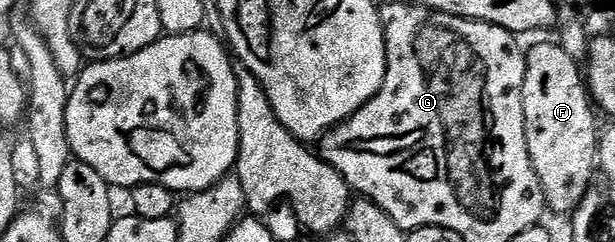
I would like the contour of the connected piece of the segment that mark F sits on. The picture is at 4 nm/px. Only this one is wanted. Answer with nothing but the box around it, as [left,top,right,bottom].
[524,41,598,215]

